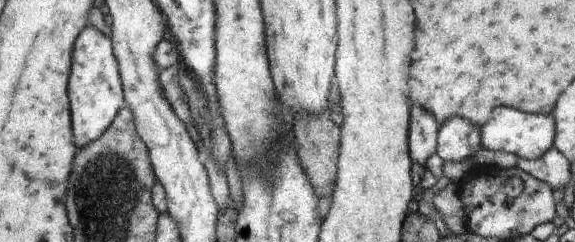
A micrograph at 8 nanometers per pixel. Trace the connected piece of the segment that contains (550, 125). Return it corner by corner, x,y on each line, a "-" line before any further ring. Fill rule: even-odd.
511,107
493,110
489,122
481,128
483,129
484,149
506,152
532,161
545,156
555,145
555,137
558,135
553,115
524,113

